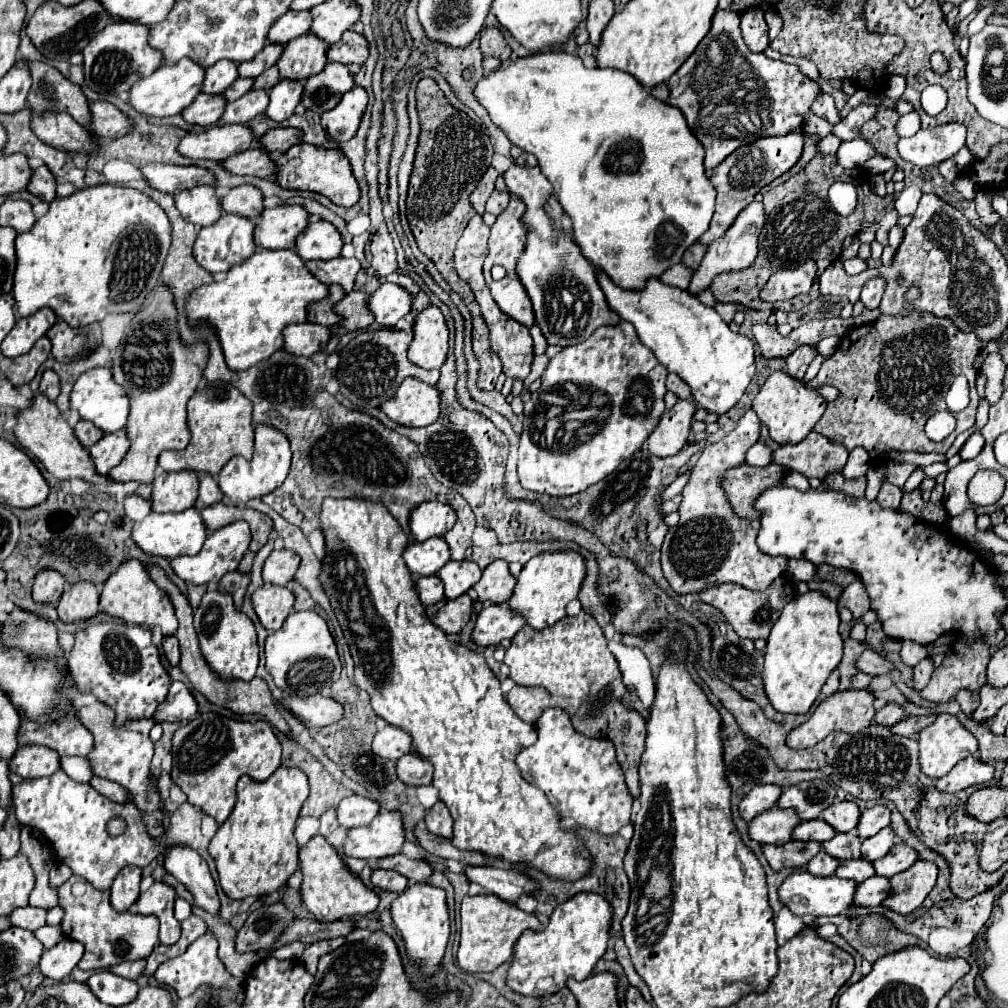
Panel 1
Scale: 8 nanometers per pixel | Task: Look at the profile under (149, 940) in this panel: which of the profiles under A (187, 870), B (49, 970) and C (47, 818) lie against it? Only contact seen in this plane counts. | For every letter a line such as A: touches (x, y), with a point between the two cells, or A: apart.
A: apart
B: touches (78, 942)
C: touches (90, 882)

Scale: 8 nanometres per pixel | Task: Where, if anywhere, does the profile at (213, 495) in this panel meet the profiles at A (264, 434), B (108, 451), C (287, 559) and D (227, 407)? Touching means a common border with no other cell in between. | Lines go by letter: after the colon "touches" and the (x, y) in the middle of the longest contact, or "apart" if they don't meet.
A: touches (220, 489)
B: apart
C: apart
D: touches (206, 472)

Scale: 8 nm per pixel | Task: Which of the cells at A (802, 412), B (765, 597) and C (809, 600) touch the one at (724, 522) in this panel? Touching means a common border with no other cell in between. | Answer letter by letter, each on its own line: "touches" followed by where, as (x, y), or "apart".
A: touches (757, 414)
B: touches (742, 585)
C: apart

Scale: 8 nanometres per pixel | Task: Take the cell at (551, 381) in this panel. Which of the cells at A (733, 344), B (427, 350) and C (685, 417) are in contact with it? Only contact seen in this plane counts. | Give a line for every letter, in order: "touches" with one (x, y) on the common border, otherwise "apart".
A: touches (645, 344)
B: apart
C: touches (655, 428)

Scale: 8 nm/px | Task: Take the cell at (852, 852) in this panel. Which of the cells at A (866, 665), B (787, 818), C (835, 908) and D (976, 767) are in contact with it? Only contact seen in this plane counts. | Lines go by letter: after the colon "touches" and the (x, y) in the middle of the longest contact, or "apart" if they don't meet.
A: apart
B: apart
C: apart
D: apart

